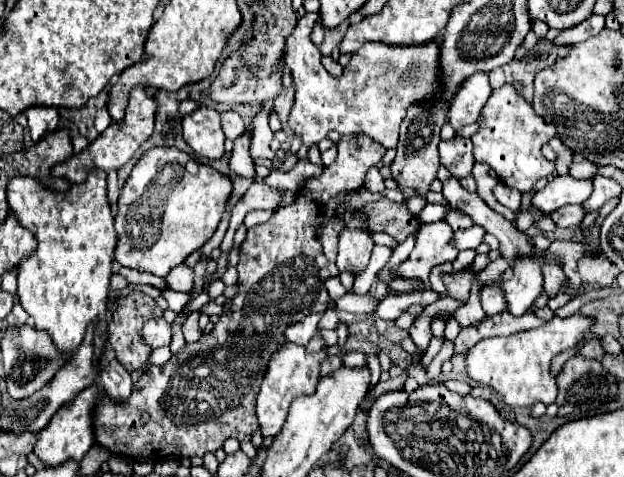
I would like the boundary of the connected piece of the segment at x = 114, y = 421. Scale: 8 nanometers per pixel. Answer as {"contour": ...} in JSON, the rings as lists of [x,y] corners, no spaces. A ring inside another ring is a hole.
{"contour":[[[366,135],[342,137],[338,143],[338,157],[330,167],[324,167],[320,177],[312,177],[300,189],[296,201],[290,207],[278,207],[272,219],[264,225],[248,229],[244,243],[240,245],[238,263],[238,293],[226,301],[220,321],[214,325],[212,333],[200,337],[196,343],[186,343],[172,359],[160,367],[150,367],[142,373],[138,383],[134,383],[130,399],[124,403],[112,401],[106,393],[100,393],[94,405],[94,441],[100,447],[110,449],[116,455],[128,457],[148,457],[148,459],[184,459],[184,457],[204,457],[206,453],[216,453],[226,439],[234,437],[238,441],[252,439],[252,433],[260,429],[256,409],[256,395],[260,391],[268,359],[286,343],[286,327],[302,321],[310,313],[324,313],[330,307],[330,295],[324,287],[328,277],[336,277],[340,271],[336,263],[330,263],[318,241],[318,233],[324,223],[336,217],[338,195],[358,191],[364,187],[364,175],[370,167],[378,165],[386,149]],[[142,413],[150,415],[150,421],[140,421]]]}

